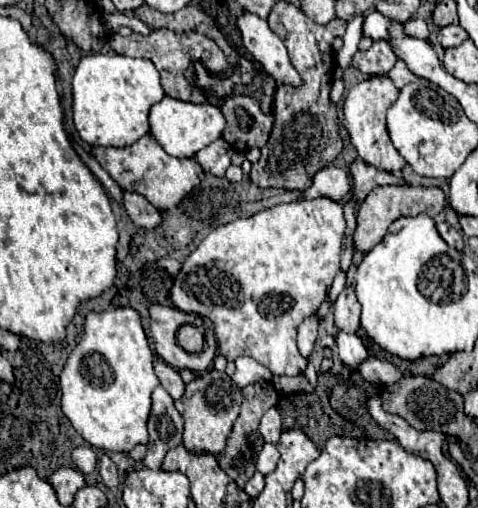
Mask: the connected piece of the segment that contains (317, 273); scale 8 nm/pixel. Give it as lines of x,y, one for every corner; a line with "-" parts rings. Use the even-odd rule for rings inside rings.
325,196
279,204
249,218
239,218
215,228
189,254
175,278
171,300
179,310
207,316
215,324
219,354
227,360
235,360
237,356
251,356
273,374
297,376
307,366
307,360
297,352
297,328
307,316
315,314
319,304
325,300
335,274
339,272
343,234
343,206

